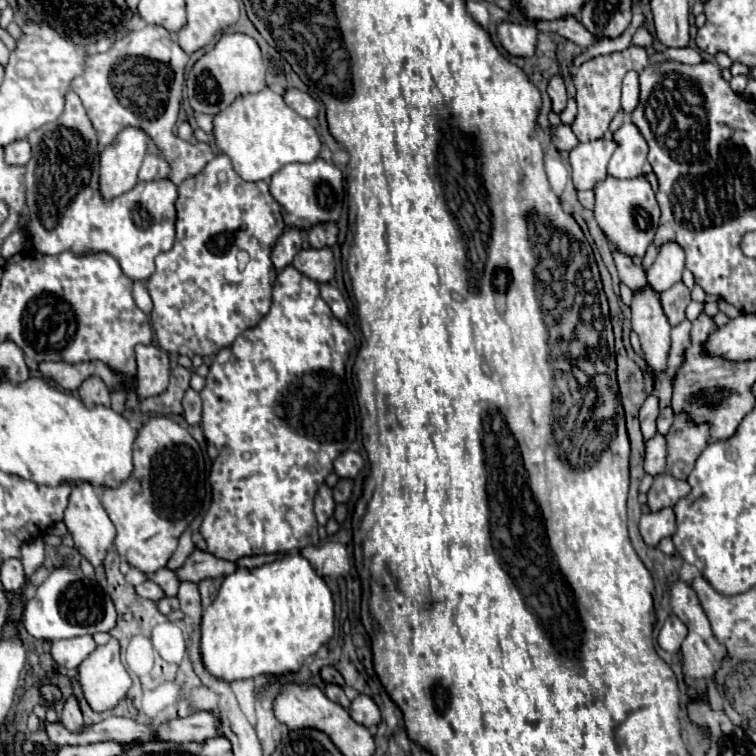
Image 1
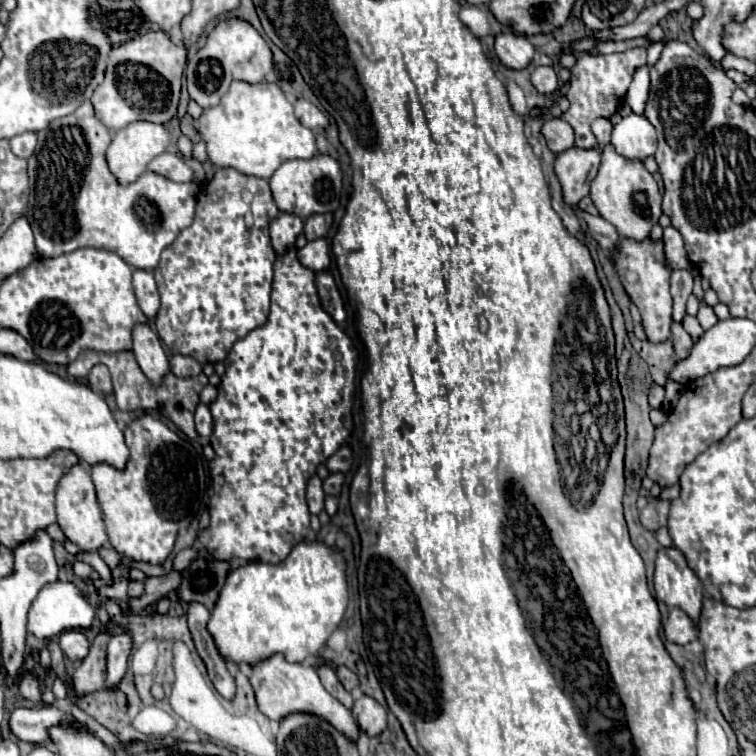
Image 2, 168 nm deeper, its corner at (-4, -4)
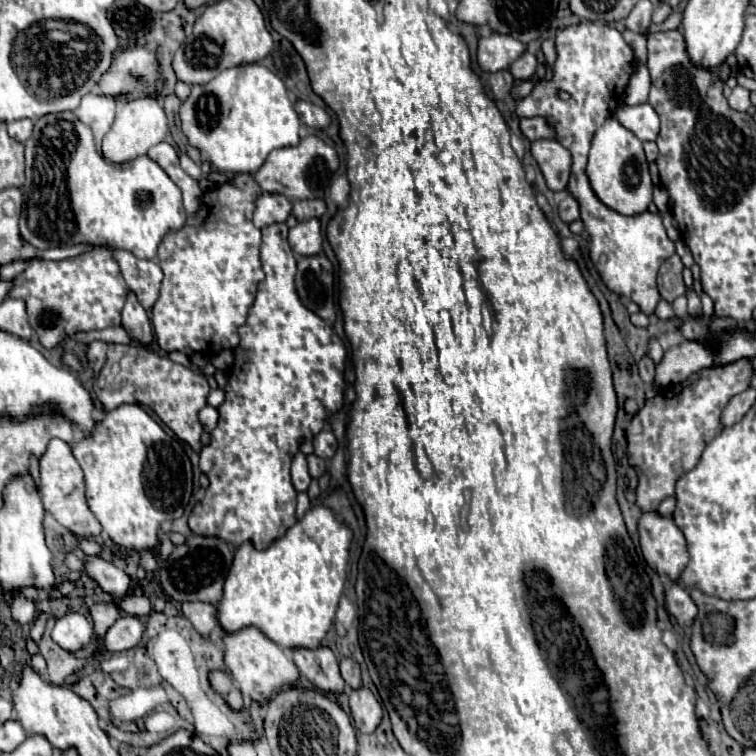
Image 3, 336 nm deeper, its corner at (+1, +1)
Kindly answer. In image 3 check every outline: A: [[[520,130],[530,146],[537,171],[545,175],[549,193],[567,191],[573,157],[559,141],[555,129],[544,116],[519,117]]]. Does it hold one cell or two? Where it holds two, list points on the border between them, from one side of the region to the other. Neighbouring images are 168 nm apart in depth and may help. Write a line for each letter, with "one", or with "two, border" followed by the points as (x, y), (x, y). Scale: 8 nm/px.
A: two, border (555, 138), (541, 138), (528, 143)

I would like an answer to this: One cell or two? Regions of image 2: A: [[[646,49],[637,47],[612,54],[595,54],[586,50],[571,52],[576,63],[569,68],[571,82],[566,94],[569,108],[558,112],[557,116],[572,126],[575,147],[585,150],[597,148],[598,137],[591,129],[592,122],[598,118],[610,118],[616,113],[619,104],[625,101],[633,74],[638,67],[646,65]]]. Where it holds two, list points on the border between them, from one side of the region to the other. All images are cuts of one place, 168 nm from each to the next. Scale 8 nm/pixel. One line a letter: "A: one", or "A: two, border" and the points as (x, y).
A: one

